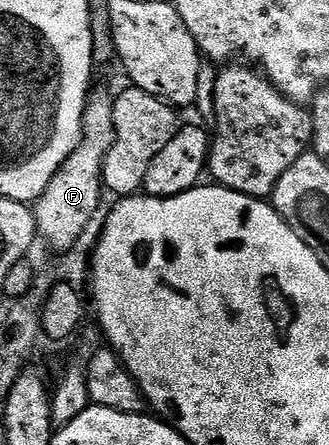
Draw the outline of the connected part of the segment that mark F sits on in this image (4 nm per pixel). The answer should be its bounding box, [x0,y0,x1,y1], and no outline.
[34,88,115,251]

